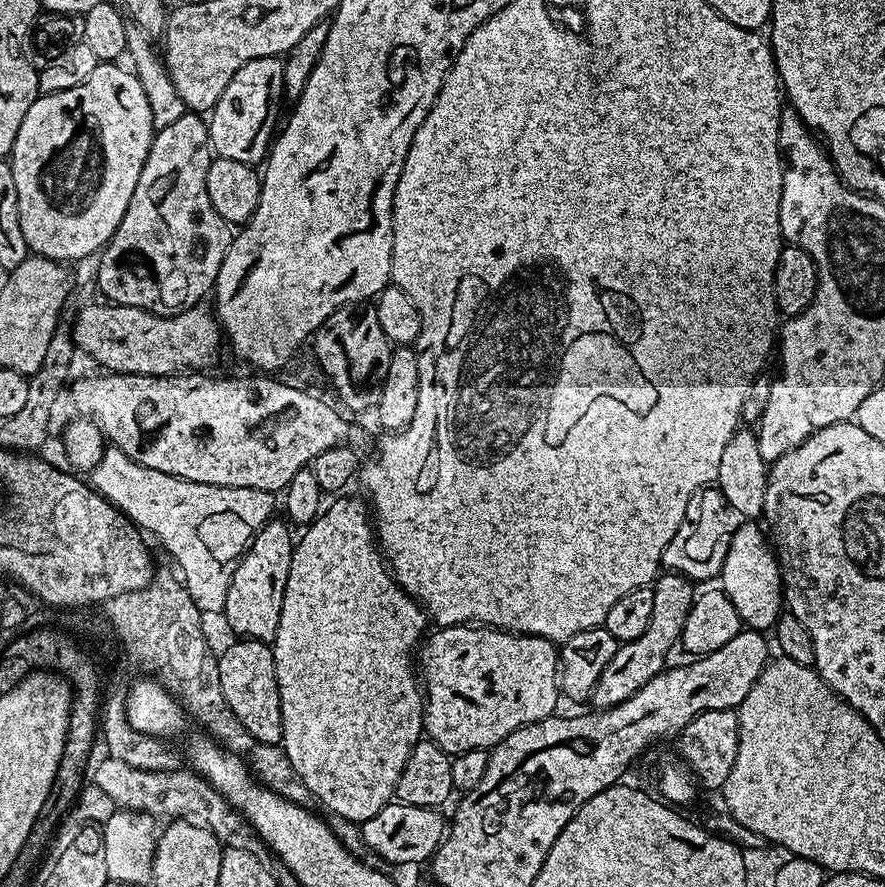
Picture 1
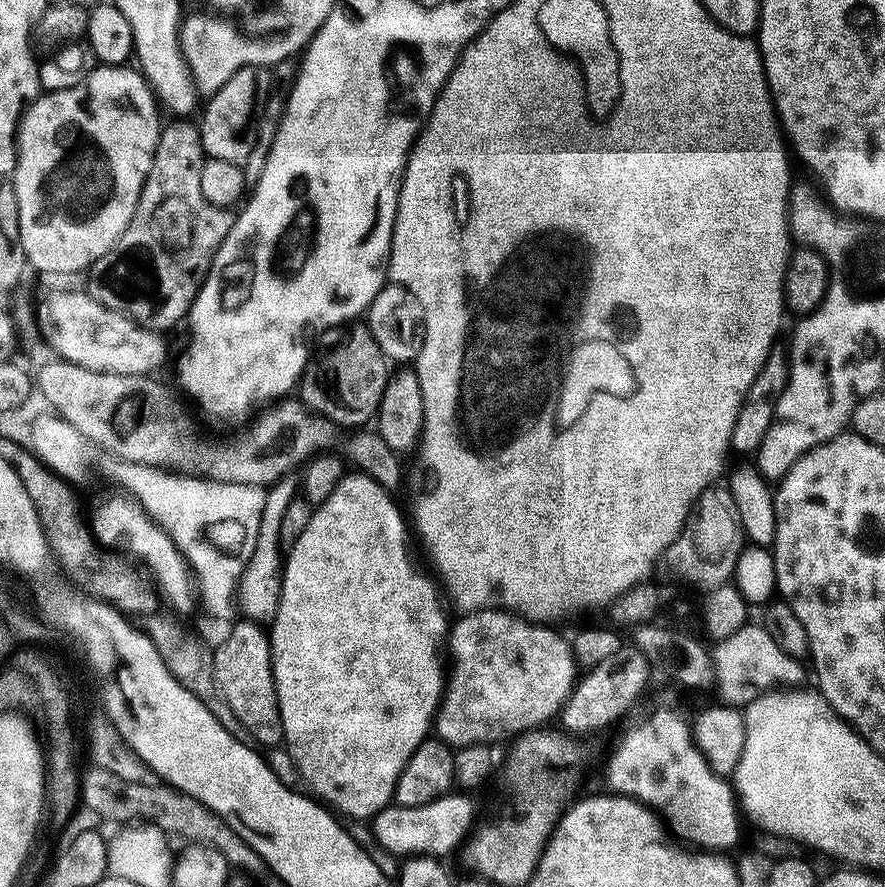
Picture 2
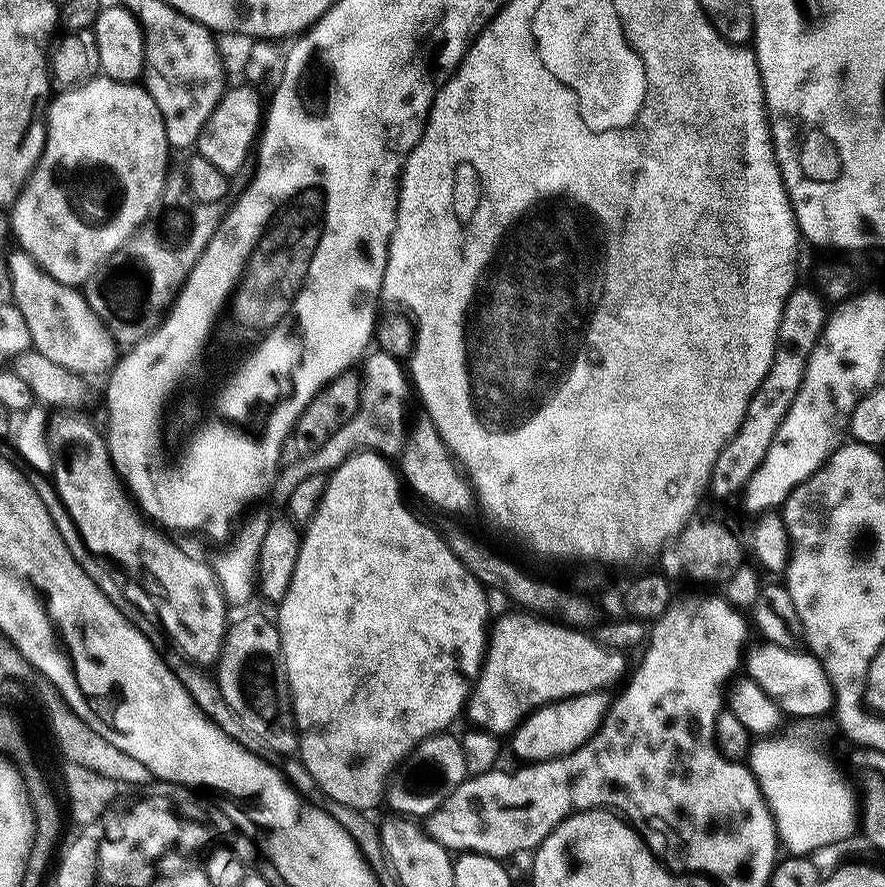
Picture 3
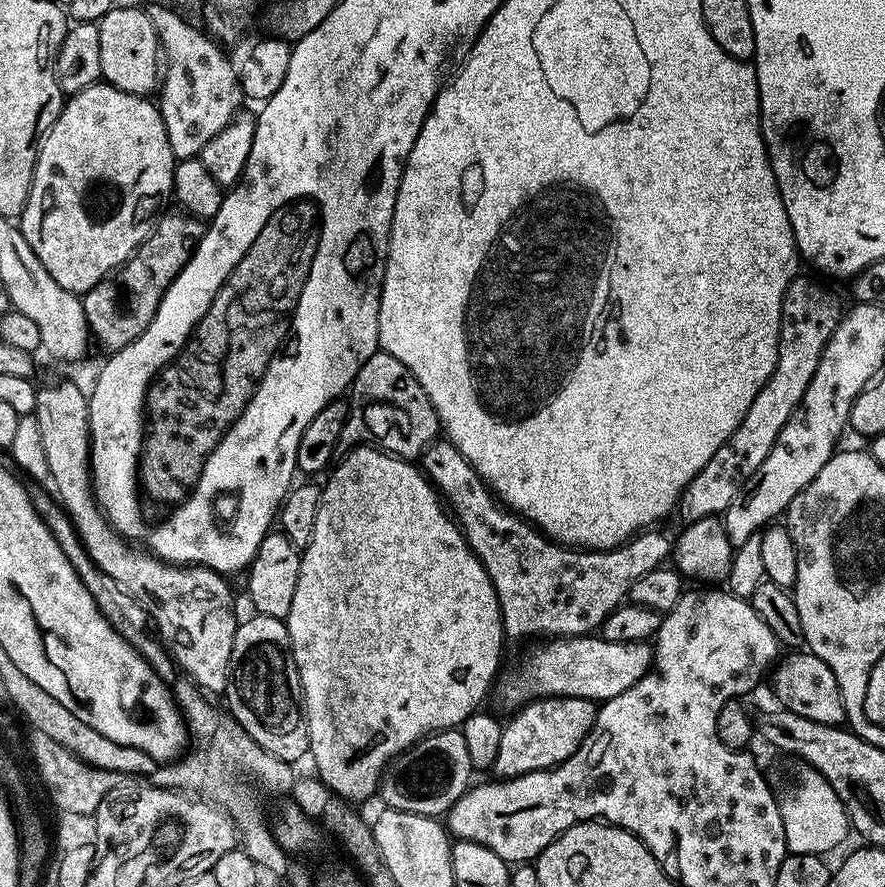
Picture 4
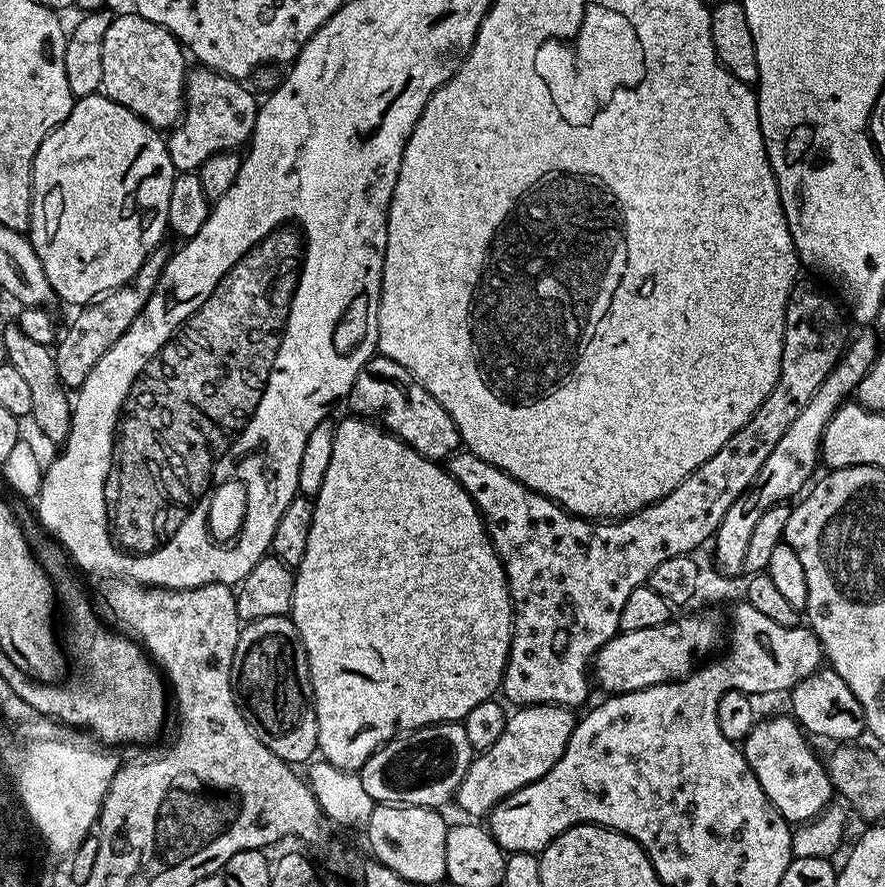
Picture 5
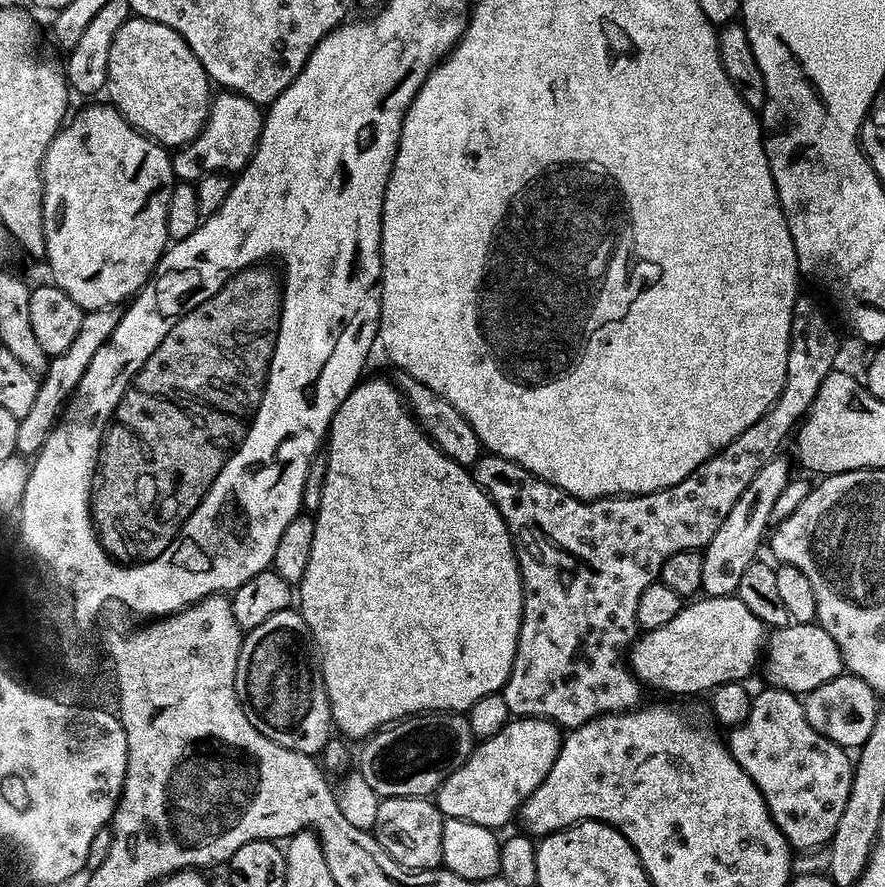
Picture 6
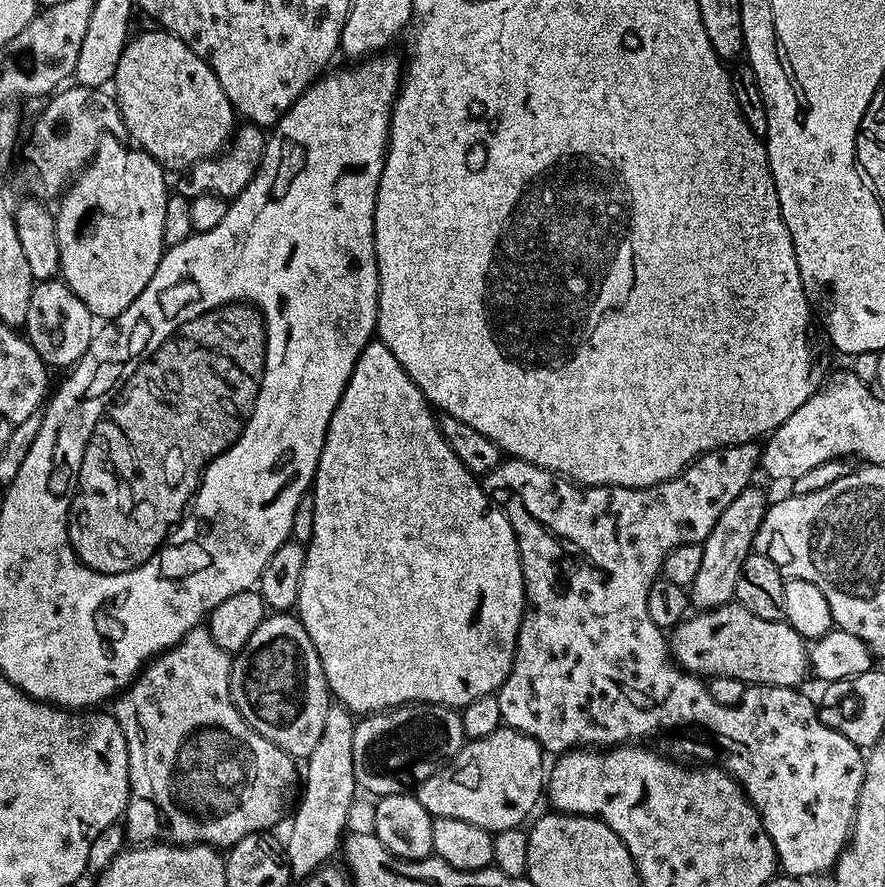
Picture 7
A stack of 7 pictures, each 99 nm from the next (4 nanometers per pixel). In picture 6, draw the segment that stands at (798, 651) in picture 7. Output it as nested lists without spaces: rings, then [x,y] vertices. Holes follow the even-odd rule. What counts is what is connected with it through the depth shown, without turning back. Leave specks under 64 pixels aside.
[[[704,596],[685,603],[682,611],[671,622],[666,622],[666,626],[637,635],[627,653],[626,663],[641,685],[648,687],[649,684],[660,692],[673,692],[676,696],[696,696],[699,692],[711,693],[712,689],[726,682],[747,681],[747,676],[755,668],[757,671],[765,648],[766,626],[750,614],[746,602],[742,602],[739,596]]]

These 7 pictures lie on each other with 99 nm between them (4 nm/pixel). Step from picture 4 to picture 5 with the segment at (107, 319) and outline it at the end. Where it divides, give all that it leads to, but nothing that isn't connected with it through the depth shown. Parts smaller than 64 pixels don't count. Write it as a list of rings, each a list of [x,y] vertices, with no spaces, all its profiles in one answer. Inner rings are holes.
[[[161,246],[154,249],[146,258],[146,262],[142,262],[138,274],[134,274],[134,278],[130,278],[130,282],[126,282],[121,288],[115,288],[112,292],[107,292],[105,296],[93,300],[90,304],[83,305],[77,311],[80,313],[73,318],[72,325],[65,332],[63,329],[54,351],[58,378],[62,378],[65,388],[69,390],[81,388],[86,382],[90,370],[94,370],[94,366],[102,358],[102,354],[106,354],[106,350],[110,350],[110,346],[114,346],[114,342],[118,342],[118,338],[122,338],[122,334],[126,334],[126,330],[130,330],[134,318],[138,318],[138,314],[142,314],[146,302],[150,302],[150,298],[158,286],[160,275],[164,273],[164,268],[168,264],[170,252],[166,248]]]

